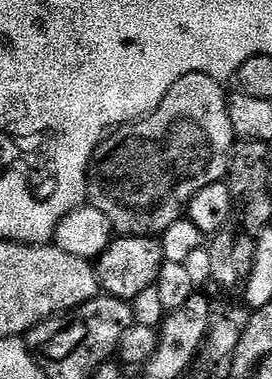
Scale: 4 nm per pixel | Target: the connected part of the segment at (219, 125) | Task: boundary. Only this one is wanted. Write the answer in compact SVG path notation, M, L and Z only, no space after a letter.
M204 73L185 75L169 87L169 95L152 113L107 134L87 165L86 200L111 224L116 234L128 237L162 235L187 212L187 205L201 187L223 181L231 164L236 135L227 115L228 90Z

